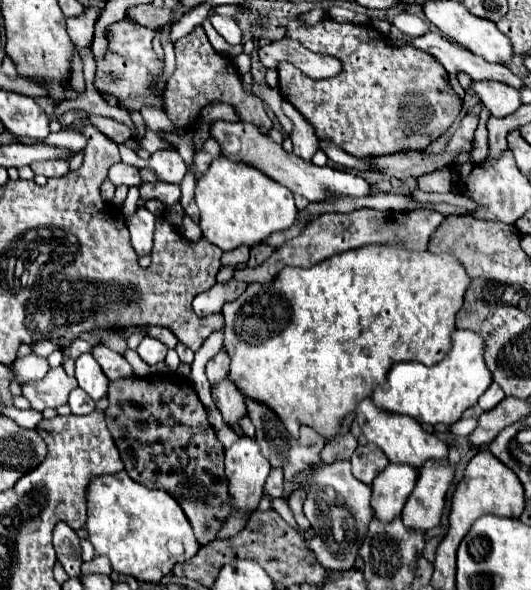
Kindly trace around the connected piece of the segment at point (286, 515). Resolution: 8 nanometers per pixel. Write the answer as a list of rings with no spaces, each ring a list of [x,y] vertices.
[[[274,498],[274,500],[272,500],[272,508],[274,508],[274,510],[276,510],[284,520],[288,520],[288,524],[294,524],[294,528],[296,528],[294,516],[292,516],[292,512],[290,512],[288,504],[286,504],[282,498]]]

